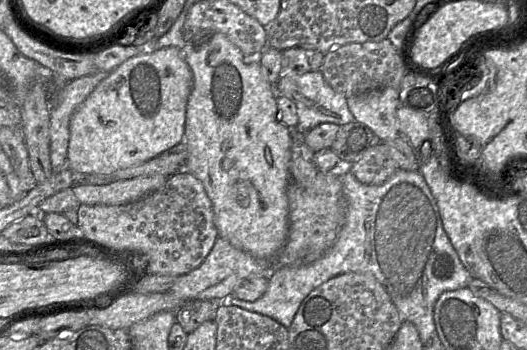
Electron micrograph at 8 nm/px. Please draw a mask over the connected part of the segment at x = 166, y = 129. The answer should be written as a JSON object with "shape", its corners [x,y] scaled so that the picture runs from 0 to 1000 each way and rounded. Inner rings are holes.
{"shape":[[[334,134],[239,171],[182,246],[135,331],[127,477],[154,494],[207,497],[300,449],[347,406],[353,303],[364,243],[366,217],[349,149]]]}

